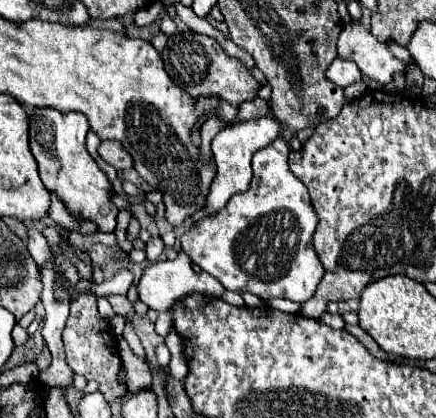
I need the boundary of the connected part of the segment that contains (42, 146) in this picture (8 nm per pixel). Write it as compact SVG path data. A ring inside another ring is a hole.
M36 108L34 116L30 116L30 150L38 162L44 186L66 202L68 212L96 222L100 226L100 232L114 232L118 208L108 206L108 212L102 214L102 206L110 204L112 186L86 150L88 130L88 120L84 120L80 112L62 114L56 112L56 108Z

